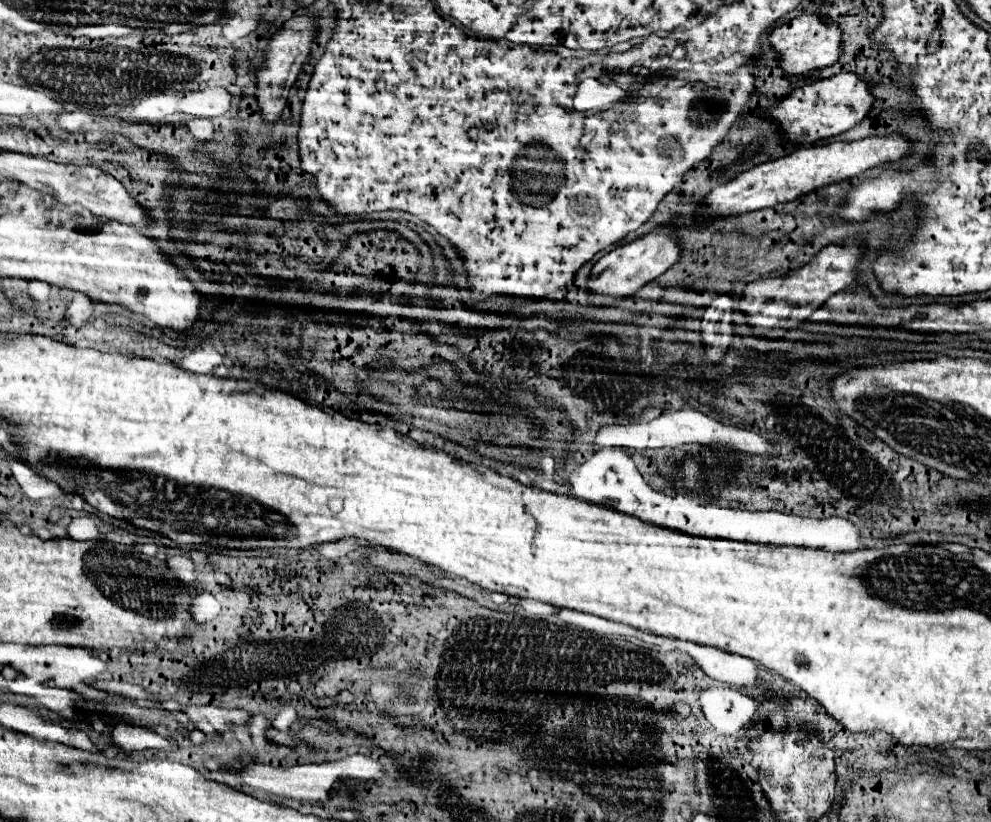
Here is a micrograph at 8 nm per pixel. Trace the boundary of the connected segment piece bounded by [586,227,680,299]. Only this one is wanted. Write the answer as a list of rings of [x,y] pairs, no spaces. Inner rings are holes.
[[[658,227],[654,233],[650,233],[642,239],[636,239],[632,243],[614,247],[610,253],[600,257],[592,267],[586,289],[590,293],[608,295],[608,297],[616,297],[616,299],[634,297],[640,291],[640,287],[654,281],[662,273],[666,273],[678,261],[678,257],[680,257],[680,247],[678,247],[676,239],[670,235],[670,227]]]

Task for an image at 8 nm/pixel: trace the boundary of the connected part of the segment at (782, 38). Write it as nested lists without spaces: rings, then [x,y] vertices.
[[[800,15],[796,19],[792,19],[790,23],[776,27],[770,33],[768,43],[776,51],[776,61],[782,67],[782,71],[786,75],[800,75],[800,73],[808,73],[812,69],[824,69],[824,67],[832,65],[834,61],[838,61],[840,35],[842,35],[842,31],[838,29],[838,25],[830,23],[830,19],[822,19],[820,15]]]

